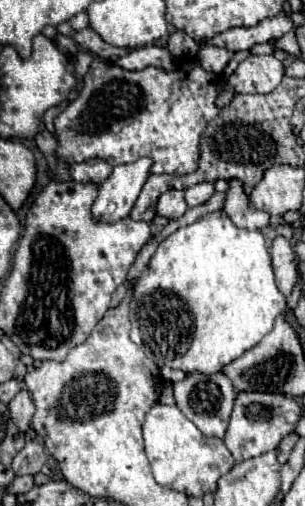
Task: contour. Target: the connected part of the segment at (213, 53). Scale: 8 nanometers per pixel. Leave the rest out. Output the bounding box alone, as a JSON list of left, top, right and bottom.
[198,44,234,74]

